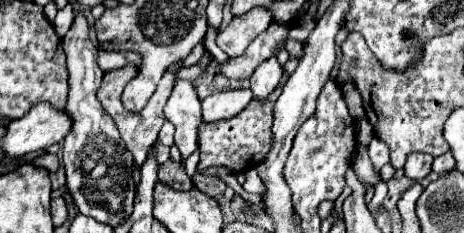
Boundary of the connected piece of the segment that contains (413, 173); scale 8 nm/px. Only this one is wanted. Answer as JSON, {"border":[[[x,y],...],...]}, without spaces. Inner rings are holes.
{"border":[[[411,152],[411,156],[407,156],[405,168],[403,168],[405,176],[411,180],[417,180],[417,182],[423,180],[431,172],[431,162],[433,162],[431,156],[421,154],[421,152]]]}

